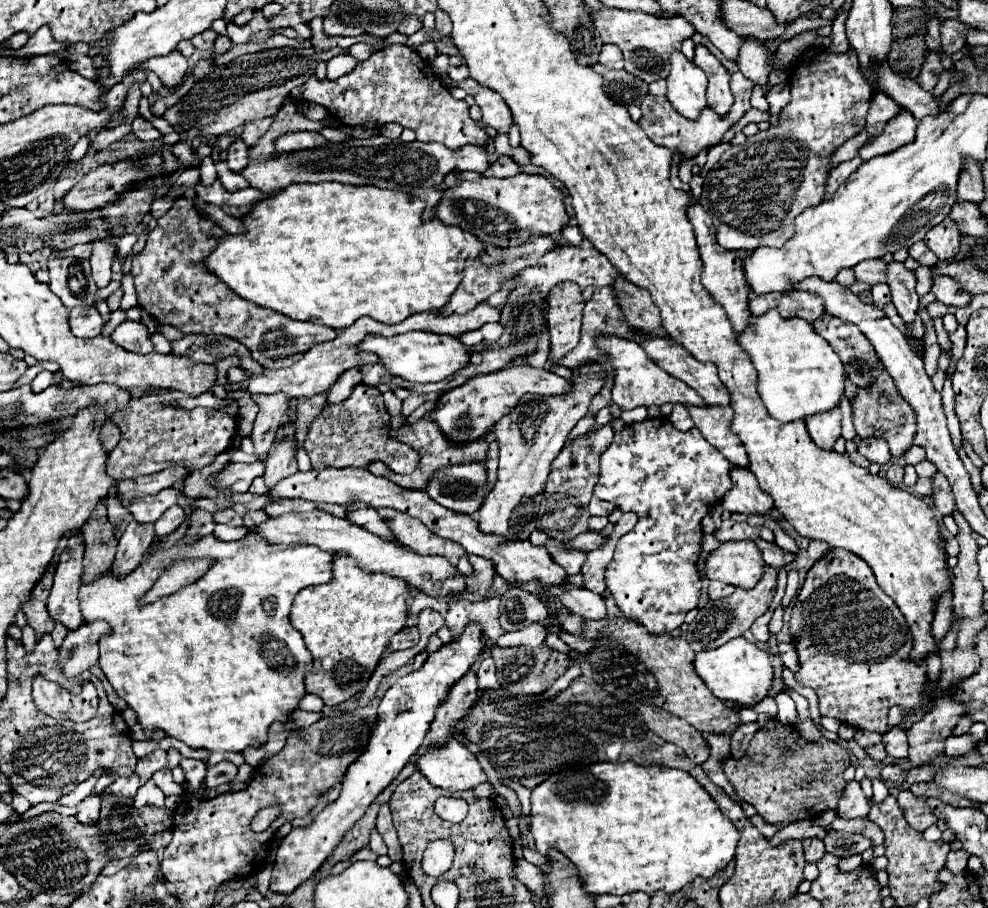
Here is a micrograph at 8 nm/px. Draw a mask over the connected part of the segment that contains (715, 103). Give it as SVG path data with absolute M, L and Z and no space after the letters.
M705 46L695 48L695 64L699 64L699 68L709 78L709 88L707 88L709 108L715 110L719 116L727 116L733 106L733 94L729 90L729 72Z

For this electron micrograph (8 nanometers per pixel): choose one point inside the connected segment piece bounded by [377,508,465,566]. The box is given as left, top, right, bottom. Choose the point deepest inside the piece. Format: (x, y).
(411, 532)

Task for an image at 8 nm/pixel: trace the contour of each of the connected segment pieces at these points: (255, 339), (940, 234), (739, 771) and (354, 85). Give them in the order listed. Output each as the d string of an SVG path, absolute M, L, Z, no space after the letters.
M179 198L175 202L175 206L163 218L157 220L157 226L151 230L145 248L133 258L131 274L133 274L133 280L135 280L139 306L145 308L151 316L155 316L159 320L159 324L177 326L185 334L223 334L223 336L229 336L233 340L239 340L241 344L245 344L251 350L253 358L263 368L271 368L271 370L277 370L283 364L287 364L287 358L303 356L315 344L329 342L329 340L337 338L337 332L333 328L327 328L327 326L315 324L315 322L291 320L289 316L283 316L283 314L279 314L275 310L267 310L267 308L263 308L259 304L251 304L249 300L241 300L241 296L235 296L235 292L231 292L231 288L227 288L227 284L223 284L203 264L205 258L217 248L215 244L223 236L227 236L227 232L219 224L215 224L213 220L203 218L195 210L193 200Z
M945 218L927 232L925 244L939 260L951 260L959 252L959 230L951 224L951 218Z
M771 720L765 728L757 730L747 754L741 760L725 760L723 770L735 786L739 800L753 804L765 822L785 828L797 820L813 820L829 808L837 810L837 802L847 786L843 772L849 764L849 754L839 742L831 742L827 738L807 742L793 726L787 728L781 722Z
M405 44L387 46L335 82L319 82L311 76L301 88L295 88L291 98L321 104L331 116L351 128L367 122L397 122L403 128L415 130L419 142L441 142L447 148L461 148L465 144L483 146L489 140L487 132L471 120L467 102L455 100L433 74L431 66Z

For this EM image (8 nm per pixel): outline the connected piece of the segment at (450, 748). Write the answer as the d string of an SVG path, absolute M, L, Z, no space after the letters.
M453 740L451 744L447 744L447 748L431 748L429 752L425 752L423 756L417 758L417 770L435 786L443 788L443 790L475 790L479 784L489 782L487 774L483 772L479 760L457 740Z

